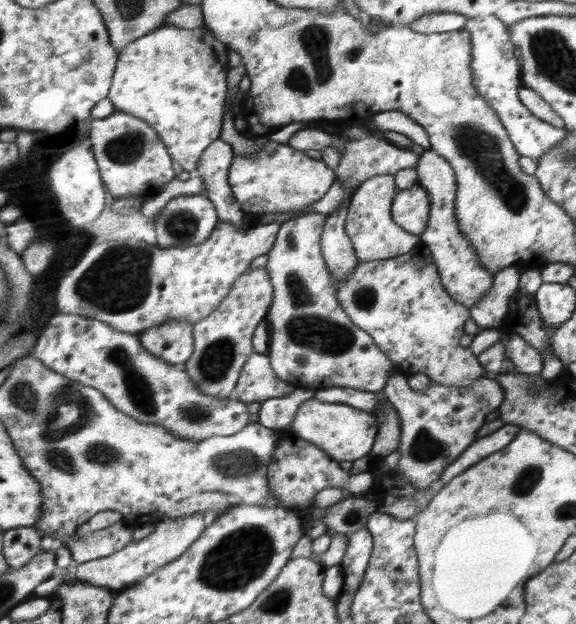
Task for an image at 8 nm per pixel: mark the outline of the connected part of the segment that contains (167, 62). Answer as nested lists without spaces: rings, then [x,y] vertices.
[[[164,24],[147,36],[132,41],[120,53],[107,99],[112,101],[116,110],[145,120],[166,145],[166,150],[179,171],[186,170],[195,175],[203,151],[220,138],[224,111],[230,111],[234,118],[242,111],[245,95],[241,90],[235,90],[235,96],[227,96],[230,72],[227,48],[224,43],[216,41],[204,26],[198,29],[180,29]]]

